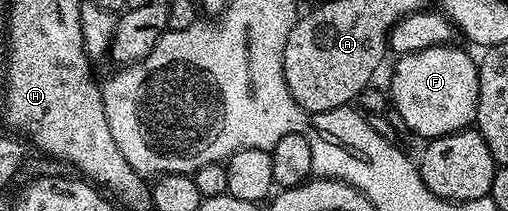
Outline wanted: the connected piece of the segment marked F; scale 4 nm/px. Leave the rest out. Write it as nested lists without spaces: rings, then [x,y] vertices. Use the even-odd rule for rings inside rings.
[[[448,44],[402,55],[396,62],[389,102],[401,114],[408,131],[430,140],[468,129],[474,123],[479,95],[479,68],[474,57]]]

